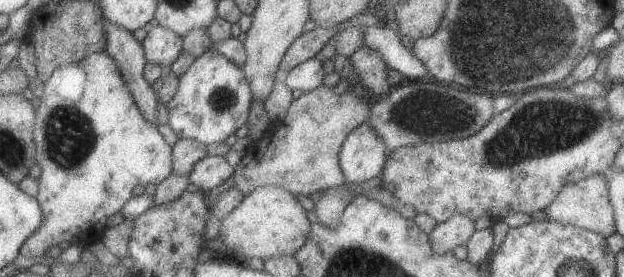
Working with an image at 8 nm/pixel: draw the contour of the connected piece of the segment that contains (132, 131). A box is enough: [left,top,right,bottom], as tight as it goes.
[20,52,174,261]

